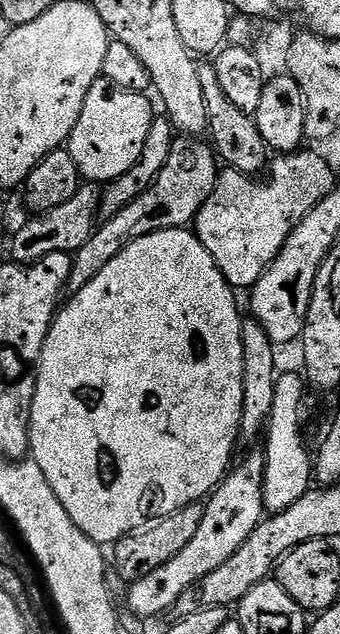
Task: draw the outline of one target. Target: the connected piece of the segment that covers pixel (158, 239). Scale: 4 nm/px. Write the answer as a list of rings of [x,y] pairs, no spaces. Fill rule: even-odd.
[[[191,229],[159,230],[134,240],[122,252],[118,252],[118,256],[114,256],[114,260],[110,260],[110,264],[106,264],[106,268],[102,268],[102,272],[98,272],[98,276],[94,276],[94,280],[90,280],[90,284],[86,284],[86,288],[82,288],[78,293],[71,295],[63,303],[62,309],[52,319],[52,327],[42,348],[40,364],[36,367],[36,395],[32,401],[32,411],[30,412],[30,444],[28,448],[31,461],[36,462],[38,468],[42,468],[42,476],[46,476],[50,488],[54,488],[54,496],[58,496],[62,508],[66,508],[70,520],[74,520],[76,527],[92,542],[115,544],[126,535],[145,529],[146,524],[171,518],[182,508],[189,506],[191,502],[207,499],[212,491],[224,481],[234,462],[232,449],[235,448],[236,442],[238,443],[240,438],[240,421],[242,420],[242,317],[240,318],[240,310],[236,307],[236,298],[232,294],[235,294],[233,287],[229,286],[220,269],[216,267],[216,262],[210,256],[210,252],[206,252],[206,248]]]

